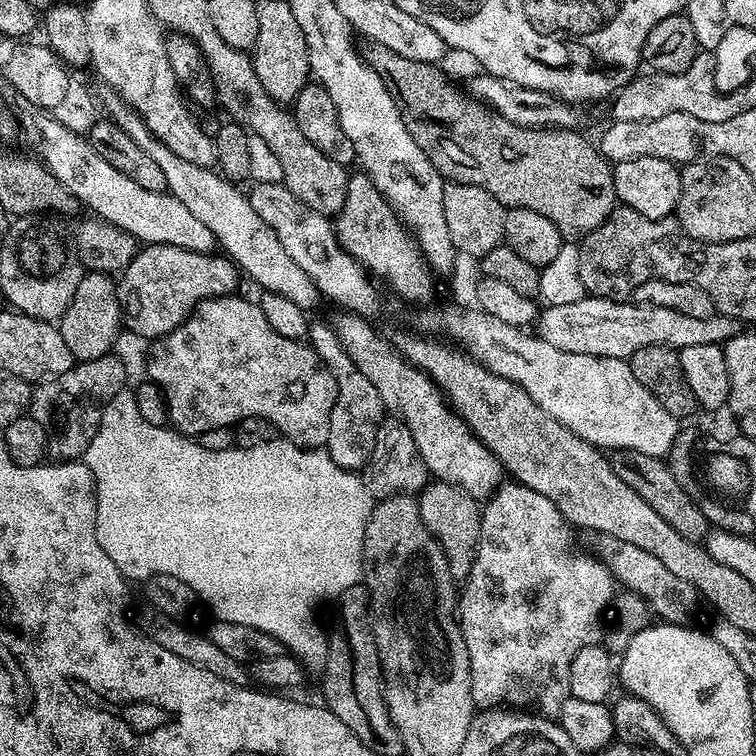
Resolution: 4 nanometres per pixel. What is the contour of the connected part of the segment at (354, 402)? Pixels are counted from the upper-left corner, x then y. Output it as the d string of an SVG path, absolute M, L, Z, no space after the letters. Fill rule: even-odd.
M313 319L308 325L307 343L318 354L322 363L332 371L336 380L336 401L334 410L330 414L330 434L326 450L338 466L353 470L363 469L372 456L374 442L378 438L380 424L386 419L386 409L378 390L370 383L370 378L362 374L350 354L342 346L335 327L324 320Z

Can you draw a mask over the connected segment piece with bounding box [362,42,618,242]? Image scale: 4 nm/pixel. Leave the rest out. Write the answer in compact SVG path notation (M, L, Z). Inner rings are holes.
M365 43L362 55L394 98L410 138L422 146L445 181L482 186L506 210L534 210L534 214L550 218L568 242L579 242L598 230L617 207L613 165L601 156L593 141L591 144L579 136L579 131L523 128L506 122L463 91L455 92L437 65L402 58L402 54L394 54L381 44Z

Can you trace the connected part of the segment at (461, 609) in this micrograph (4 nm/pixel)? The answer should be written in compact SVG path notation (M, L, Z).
M501 483L483 505L480 513L480 541L476 547L476 557L468 579L463 581L462 591L458 596L458 619L470 658L472 703L477 709L523 710L545 718L559 717L562 706L570 696L570 662L574 662L574 654L578 654L578 650L582 650L586 646L601 643L600 615L609 611L612 597L618 591L618 581L612 571L595 555L589 554L587 551L584 551L585 553L572 552L572 535L574 535L572 525L556 509L554 502L550 502L550 498L546 498L546 494L538 494L524 484Z

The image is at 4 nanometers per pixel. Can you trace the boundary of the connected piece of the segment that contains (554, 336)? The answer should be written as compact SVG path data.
M587 294L567 306L545 307L539 313L534 328L541 339L558 350L619 360L628 360L642 350L642 346L666 346L679 350L686 346L723 345L738 332L737 321L729 316L713 314L706 318L689 318L686 314L678 314L678 310L666 310L666 306L646 306Z

